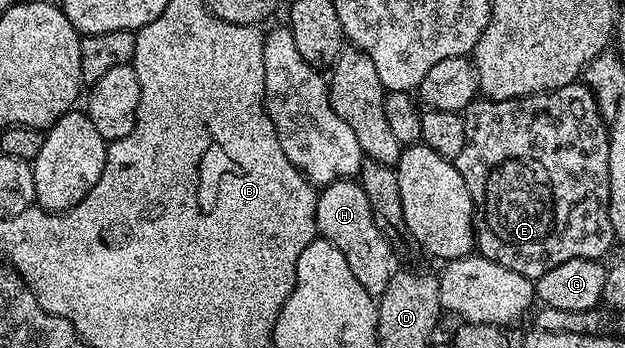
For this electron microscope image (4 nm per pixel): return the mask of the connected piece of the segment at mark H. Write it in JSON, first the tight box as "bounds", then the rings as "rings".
{"bounds":[317,180,395,296],"rings":[[[342,180],[333,182],[330,186],[320,187],[317,196],[317,233],[326,238],[347,260],[355,280],[367,288],[367,292],[379,296],[387,288],[391,280],[395,263],[393,263],[394,243],[383,236],[383,232],[375,225],[371,216],[371,204],[367,192],[363,192],[360,181]]]}

